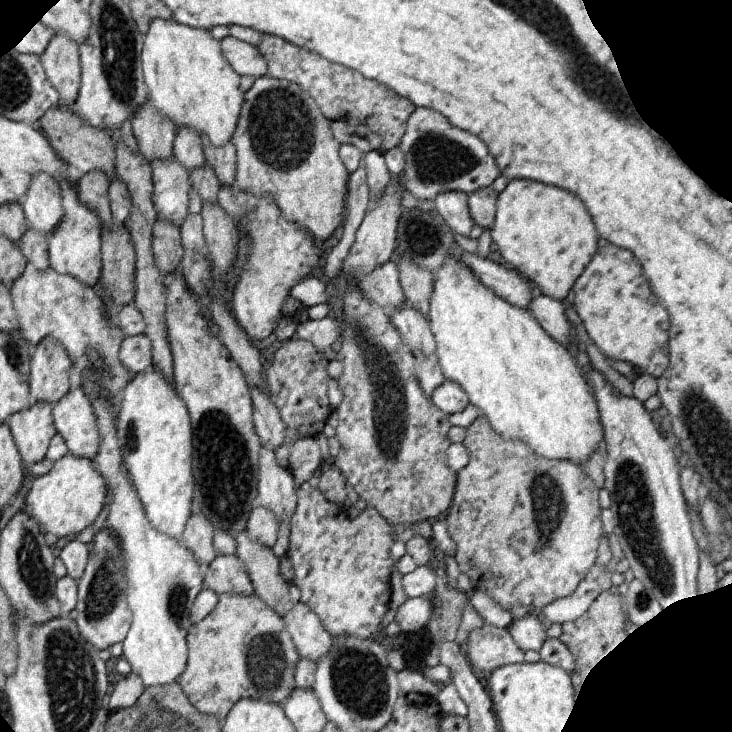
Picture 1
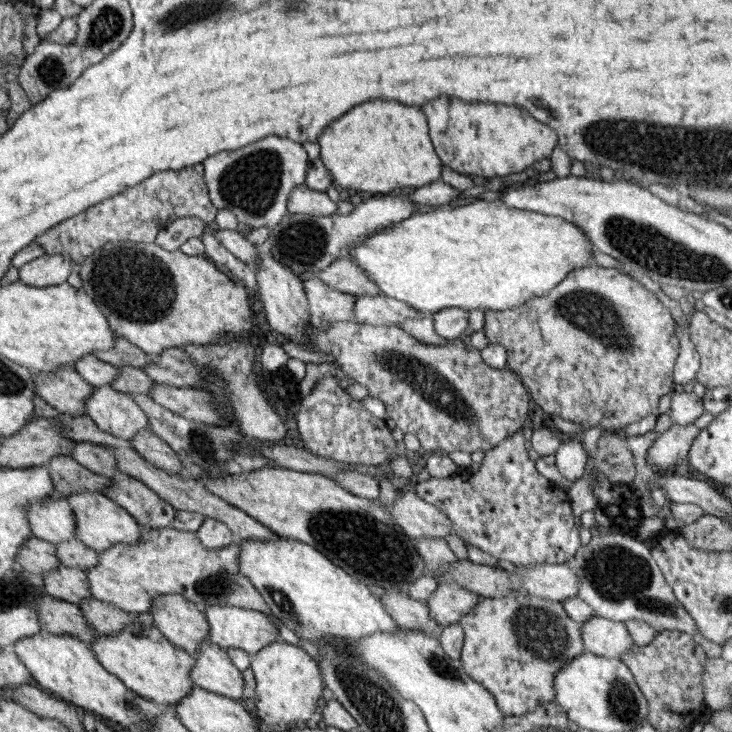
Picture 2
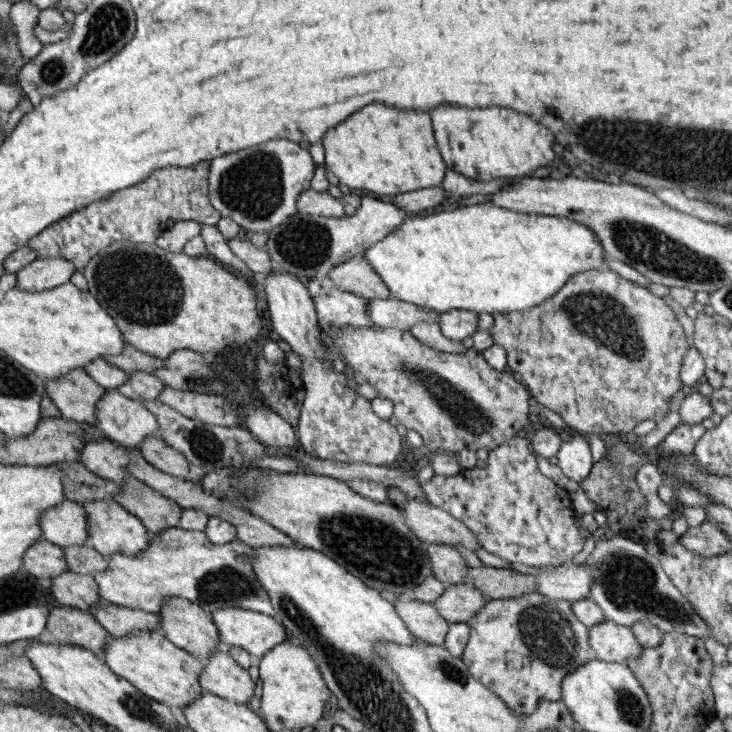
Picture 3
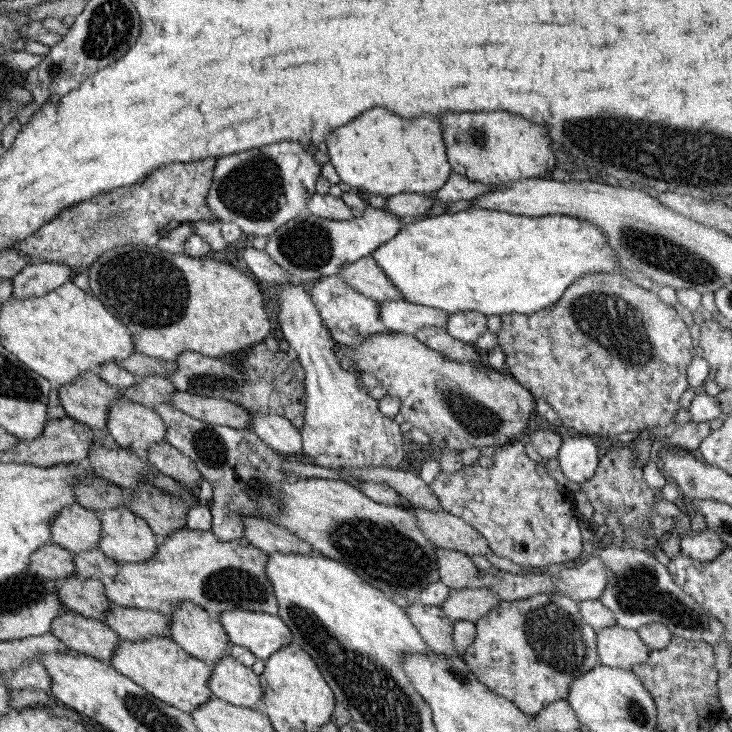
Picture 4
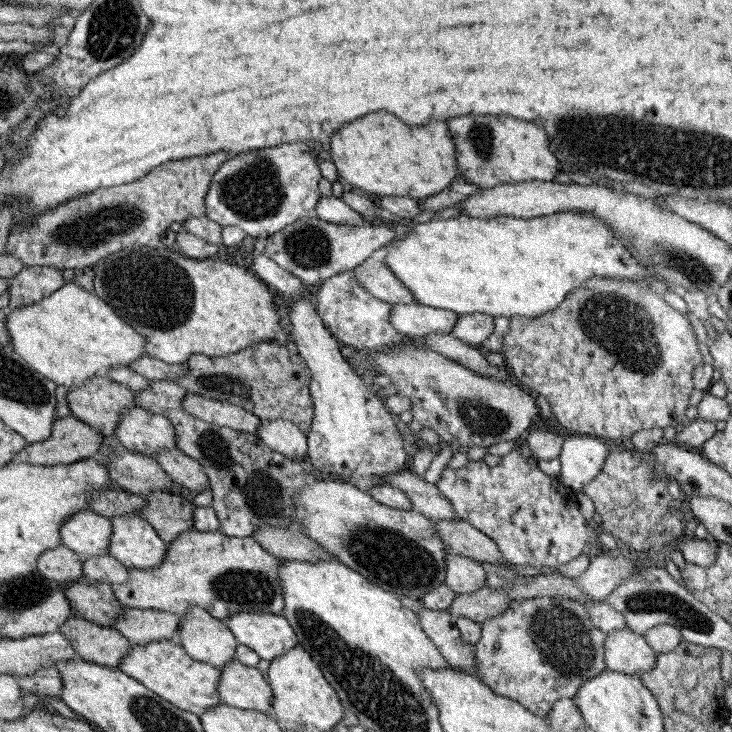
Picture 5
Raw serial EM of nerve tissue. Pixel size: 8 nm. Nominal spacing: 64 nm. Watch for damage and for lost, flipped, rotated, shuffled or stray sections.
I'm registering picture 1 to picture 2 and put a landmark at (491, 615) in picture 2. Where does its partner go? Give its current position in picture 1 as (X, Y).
(251, 620)

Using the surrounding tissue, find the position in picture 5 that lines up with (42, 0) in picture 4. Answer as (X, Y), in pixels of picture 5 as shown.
(42, 0)

